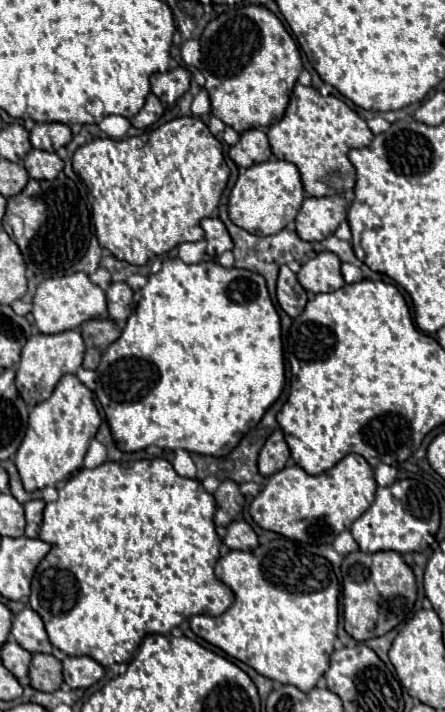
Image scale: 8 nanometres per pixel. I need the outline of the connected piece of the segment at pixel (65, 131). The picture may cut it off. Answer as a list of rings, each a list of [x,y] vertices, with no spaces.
[[[37,123],[31,131],[31,145],[41,151],[57,151],[73,139],[73,133],[63,123]]]

